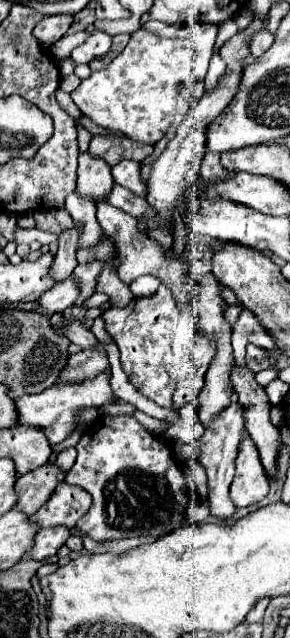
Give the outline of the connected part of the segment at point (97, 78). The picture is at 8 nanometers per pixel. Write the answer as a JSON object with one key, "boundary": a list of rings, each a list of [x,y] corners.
{"boundary":[[[147,30],[131,34],[125,50],[103,70],[83,80],[71,98],[97,126],[123,132],[139,142],[159,142],[175,118],[177,94],[193,78],[193,50],[181,38],[157,38]]]}

